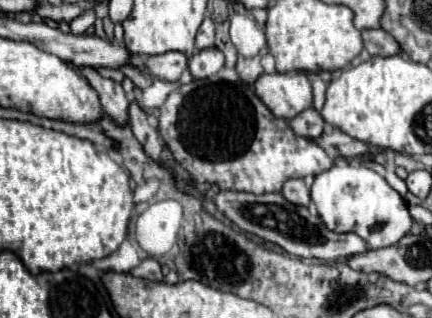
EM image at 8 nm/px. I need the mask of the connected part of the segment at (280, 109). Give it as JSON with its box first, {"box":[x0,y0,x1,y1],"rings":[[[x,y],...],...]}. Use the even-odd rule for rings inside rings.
{"box":[255,73,313,119],"rings":[[[263,73],[255,81],[255,93],[281,119],[293,119],[313,105],[311,83],[305,73]]]}

